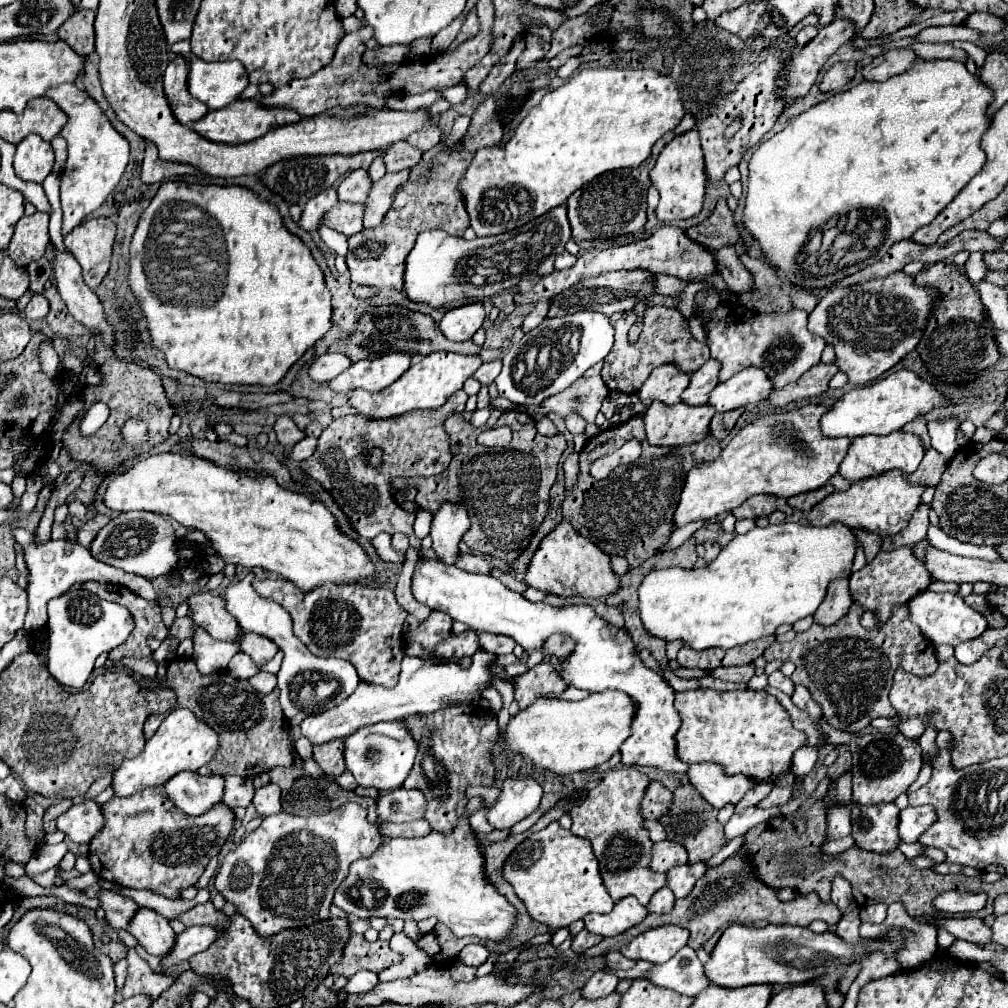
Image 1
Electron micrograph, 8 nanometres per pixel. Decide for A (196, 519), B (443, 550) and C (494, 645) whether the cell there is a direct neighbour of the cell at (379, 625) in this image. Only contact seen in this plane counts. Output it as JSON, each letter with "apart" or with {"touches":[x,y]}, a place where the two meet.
{"A":{"touches":[315,587]},"B":"apart","C":"apart"}

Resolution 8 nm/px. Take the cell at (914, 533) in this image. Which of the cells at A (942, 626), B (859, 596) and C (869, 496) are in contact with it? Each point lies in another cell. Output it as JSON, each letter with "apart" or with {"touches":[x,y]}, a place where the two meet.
{"A":"apart","B":{"touches":[903,546]},"C":{"touches":[907,523]}}

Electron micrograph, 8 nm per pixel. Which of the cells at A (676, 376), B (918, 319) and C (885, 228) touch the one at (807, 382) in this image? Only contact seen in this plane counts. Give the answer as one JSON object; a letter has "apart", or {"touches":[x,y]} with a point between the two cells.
{"A":"apart","B":{"touches":[837,365]},"C":"apart"}

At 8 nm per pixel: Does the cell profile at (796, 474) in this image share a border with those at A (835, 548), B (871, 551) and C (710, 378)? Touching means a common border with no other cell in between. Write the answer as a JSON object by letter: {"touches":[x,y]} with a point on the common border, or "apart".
{"A":"apart","B":"apart","C":"apart"}

